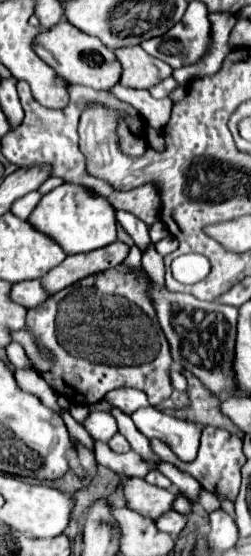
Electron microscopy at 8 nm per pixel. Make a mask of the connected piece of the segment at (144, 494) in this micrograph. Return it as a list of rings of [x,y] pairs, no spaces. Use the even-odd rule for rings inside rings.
[[[134,477],[124,483],[124,497],[126,497],[130,509],[134,509],[140,515],[146,515],[150,519],[158,519],[166,511],[172,509],[176,493],[172,493],[168,489],[160,489],[156,485],[146,483],[144,479]]]

